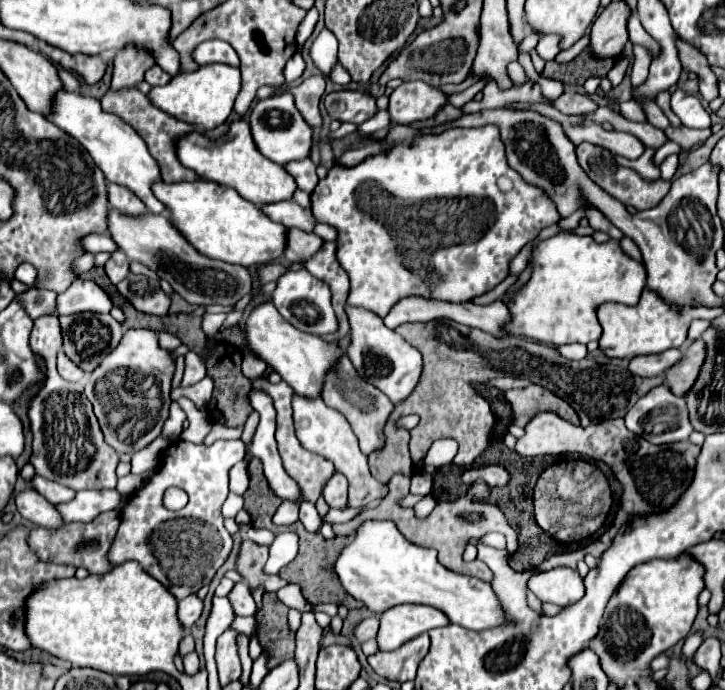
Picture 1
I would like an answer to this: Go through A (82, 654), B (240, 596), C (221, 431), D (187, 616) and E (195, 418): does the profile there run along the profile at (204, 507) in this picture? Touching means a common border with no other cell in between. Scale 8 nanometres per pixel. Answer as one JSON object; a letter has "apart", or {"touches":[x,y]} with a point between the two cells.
{"A":{"touches":[151,576]},"B":"apart","C":{"touches":[219,440]},"D":{"touches":[187,595]},"E":{"touches":[190,441]}}

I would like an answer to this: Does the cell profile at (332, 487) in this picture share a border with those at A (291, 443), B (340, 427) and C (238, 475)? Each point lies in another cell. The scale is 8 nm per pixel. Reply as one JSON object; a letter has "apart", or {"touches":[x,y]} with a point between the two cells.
{"A":{"touches":[327,482]},"B":{"touches":[348,486]},"C":"apart"}

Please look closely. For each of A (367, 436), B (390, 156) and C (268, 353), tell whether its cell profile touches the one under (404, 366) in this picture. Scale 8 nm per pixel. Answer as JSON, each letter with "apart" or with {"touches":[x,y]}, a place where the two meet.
{"A":{"touches":[369,381]},"B":{"touches":[366,309]},"C":{"touches":[349,345]}}

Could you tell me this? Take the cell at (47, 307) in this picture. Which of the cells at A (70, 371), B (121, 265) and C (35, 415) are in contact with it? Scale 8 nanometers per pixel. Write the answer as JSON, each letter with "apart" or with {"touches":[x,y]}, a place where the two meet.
{"A":"apart","B":"apart","C":{"touches":[44,315]}}

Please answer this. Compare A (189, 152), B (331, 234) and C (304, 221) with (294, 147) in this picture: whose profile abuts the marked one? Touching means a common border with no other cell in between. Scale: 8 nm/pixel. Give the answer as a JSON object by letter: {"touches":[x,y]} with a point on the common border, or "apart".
{"A":{"touches":[259,149]},"B":"apart","C":"apart"}

